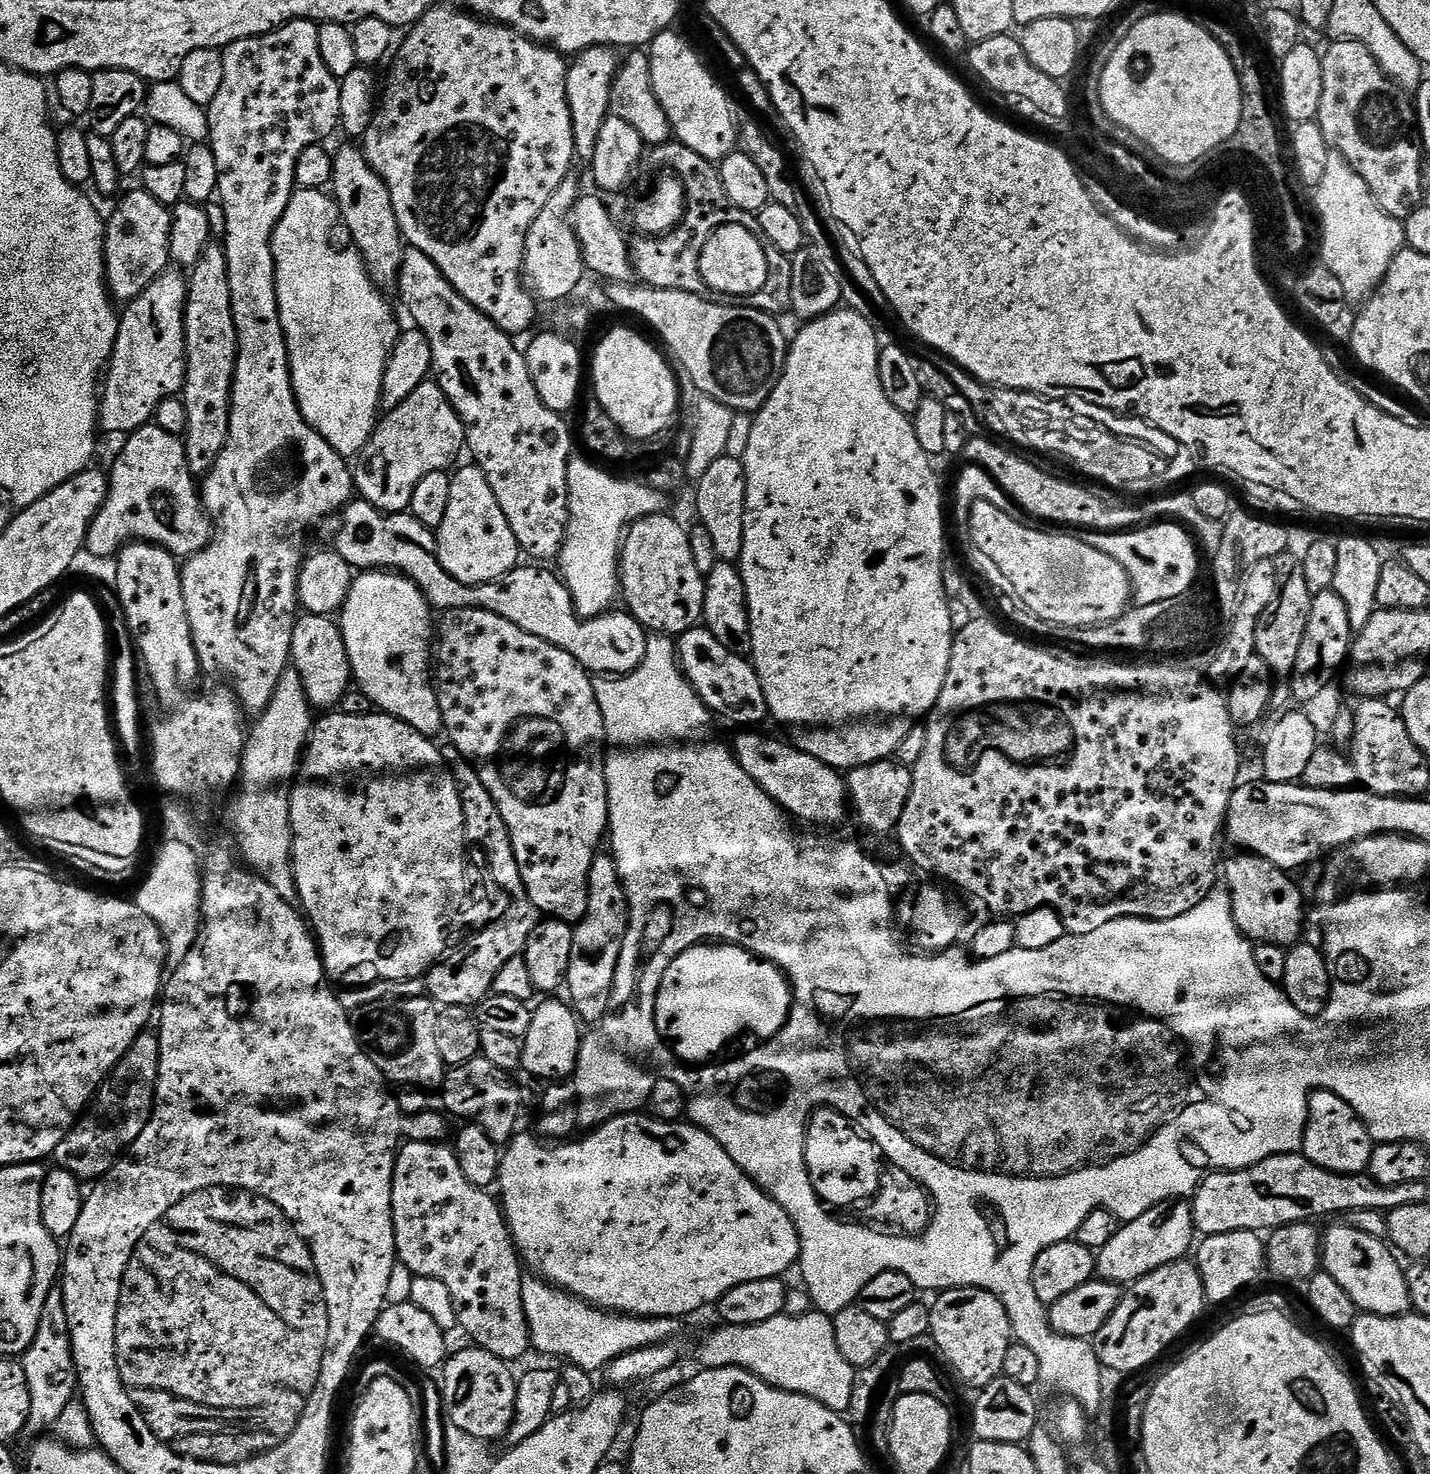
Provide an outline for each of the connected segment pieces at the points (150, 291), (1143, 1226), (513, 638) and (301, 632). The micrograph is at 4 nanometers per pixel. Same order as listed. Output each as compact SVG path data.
M165 270L142 294L129 301L120 316L118 338L114 342L112 359L108 361L102 391L98 396L98 424L108 432L137 432L143 424L155 417L158 406L164 400L179 397L184 390L188 351L184 337L184 307L188 301L188 282L180 270Z
M1173 1198L1155 1204L1146 1210L1146 1214L1121 1223L1118 1234L1114 1234L1114 1238L1110 1238L1110 1242L1099 1249L1096 1258L1099 1279L1111 1280L1113 1284L1121 1286L1131 1285L1146 1274L1158 1270L1158 1266L1185 1259L1193 1251L1192 1236L1196 1235L1191 1203Z
M462 608L452 611L445 611L442 618L444 621L439 621L438 624L438 663L434 668L434 683L436 685L436 697L440 703L442 710L442 718L444 719L444 732L454 742L454 746L458 746L458 750L462 750L462 754L468 760L473 762L481 762L480 760L492 760L500 752L500 768L496 764L479 765L480 777L486 786L486 790L490 790L490 798L494 798L494 802L498 802L498 810L502 810L502 818L506 818L506 826L510 830L510 838L514 846L514 858L518 858L518 870L522 870L522 882L526 886L526 894L530 898L530 902L534 902L534 906L541 914L548 918L564 920L573 926L579 925L588 914L588 875L590 874L590 866L594 862L594 858L598 854L596 848L600 844L600 839L605 839L606 833L609 831L608 826L608 783L606 782L606 774L604 773L604 761L606 759L606 741L604 739L604 719L602 718L602 710L598 706L598 698L594 694L594 686L592 685L593 677L589 671L585 669L579 662L567 653L566 650L560 649L557 645L552 645L548 641L544 641L540 637L535 637L534 634L527 633L526 630L520 629L512 621L507 621L506 618L500 617L496 613L487 612L480 608Z
M304 614L297 619L292 639L291 663L294 671L302 678L308 703L313 709L335 709L343 696L350 691L353 678L350 658L346 654L346 642L342 638L339 623L331 616Z

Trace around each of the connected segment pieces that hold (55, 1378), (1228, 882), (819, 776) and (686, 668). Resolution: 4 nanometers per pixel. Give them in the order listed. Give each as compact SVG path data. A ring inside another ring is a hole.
M53 1290L46 1298L46 1306L38 1322L38 1334L34 1334L34 1342L24 1351L22 1363L30 1386L30 1418L22 1436L28 1442L35 1442L47 1433L44 1432L47 1428L48 1431L55 1429L62 1410L66 1410L69 1402L78 1396L78 1377L63 1291Z
M1236 854L1228 865L1223 865L1222 880L1232 896L1232 917L1240 927L1240 932L1249 941L1261 944L1282 944L1291 946L1301 939L1300 931L1304 928L1304 896L1300 888L1291 880L1289 873L1283 868L1266 862L1266 858L1255 854Z
M744 730L740 737L734 743L734 751L736 760L742 766L742 770L746 770L746 774L750 774L750 778L754 778L754 782L758 782L758 786L762 786L762 790L766 790L766 794L776 804L779 804L789 817L795 818L797 821L809 820L812 824L840 824L844 820L844 815L850 812L850 797L848 795L848 785L845 777L841 775L835 768L831 768L826 762L822 762L818 758L814 758L810 754L806 754L801 748L789 742L787 739L775 740L772 736L763 736L760 730Z
M699 624L684 632L677 639L677 657L685 679L691 682L709 711L729 718L736 724L744 724L740 726L758 726L769 717L761 682L751 661L727 650L708 628Z

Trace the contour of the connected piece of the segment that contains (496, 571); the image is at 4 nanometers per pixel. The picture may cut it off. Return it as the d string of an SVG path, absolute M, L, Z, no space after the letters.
M468 462L465 468L459 468L451 473L450 502L446 506L446 514L439 528L435 529L438 562L442 564L443 570L453 575L458 582L467 585L494 583L521 563L520 543L518 538L514 538L514 530L510 528L506 514L502 514L502 506L498 504L498 498L494 496L485 472L472 462Z

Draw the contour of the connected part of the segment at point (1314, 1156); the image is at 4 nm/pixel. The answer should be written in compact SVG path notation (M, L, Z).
M1317 1090L1308 1100L1302 1155L1310 1162L1338 1174L1364 1174L1372 1157L1374 1141L1360 1115L1338 1094Z

